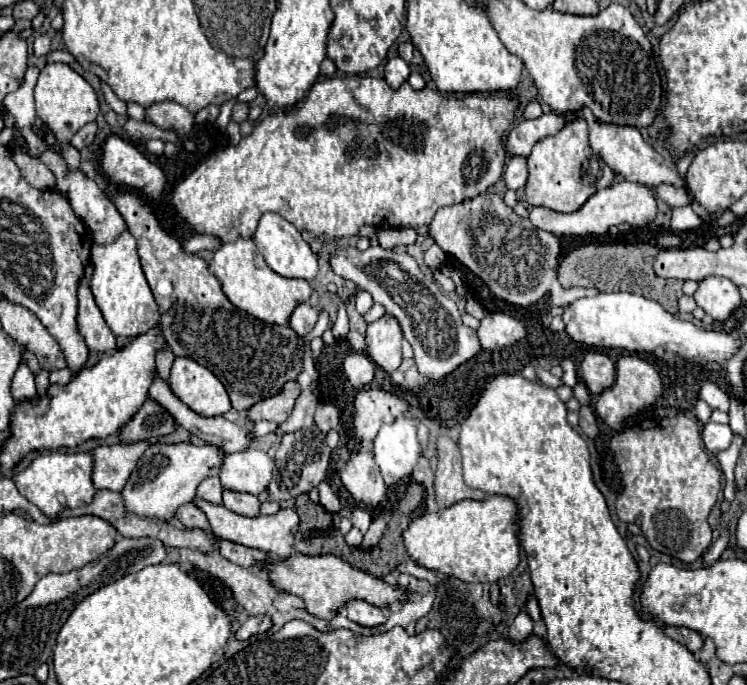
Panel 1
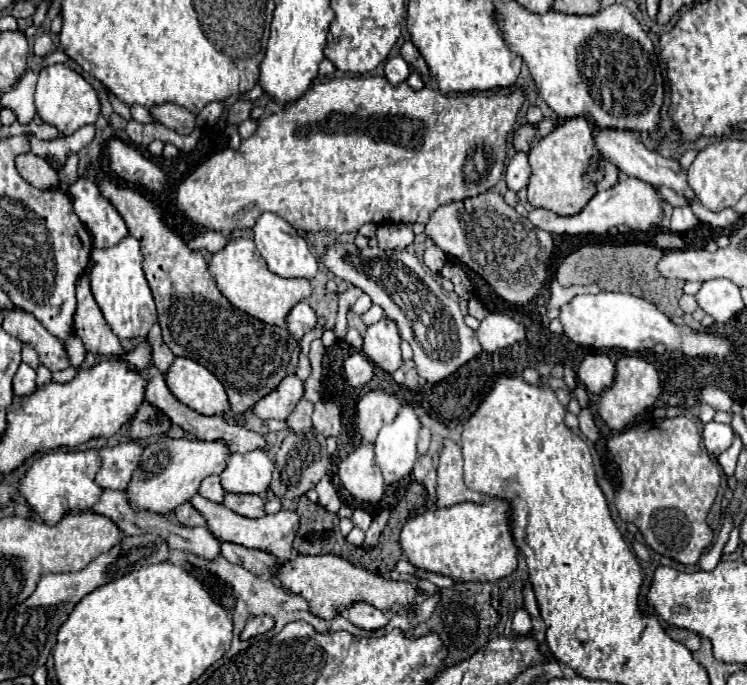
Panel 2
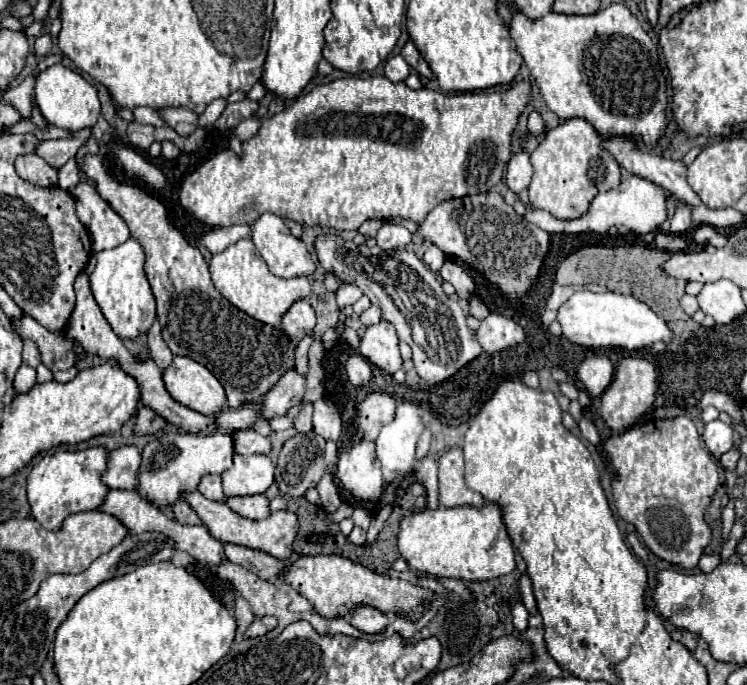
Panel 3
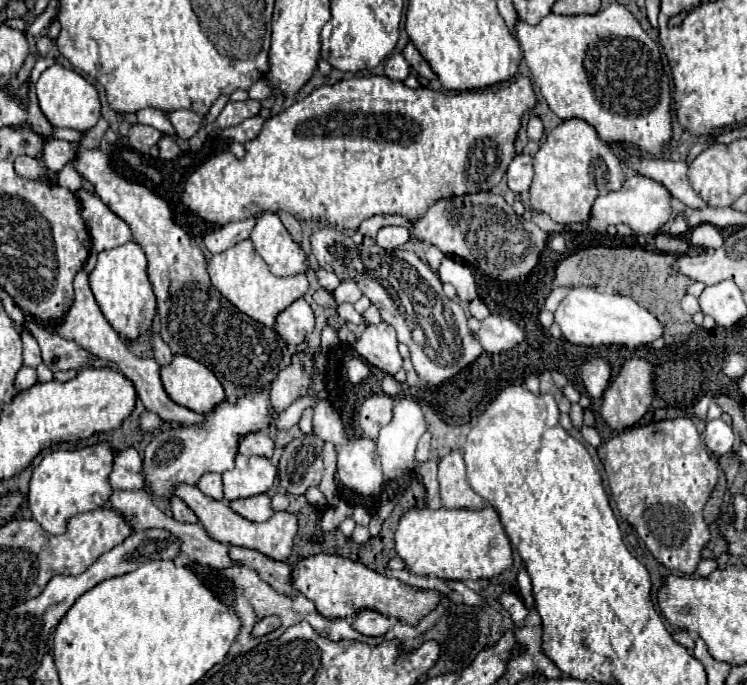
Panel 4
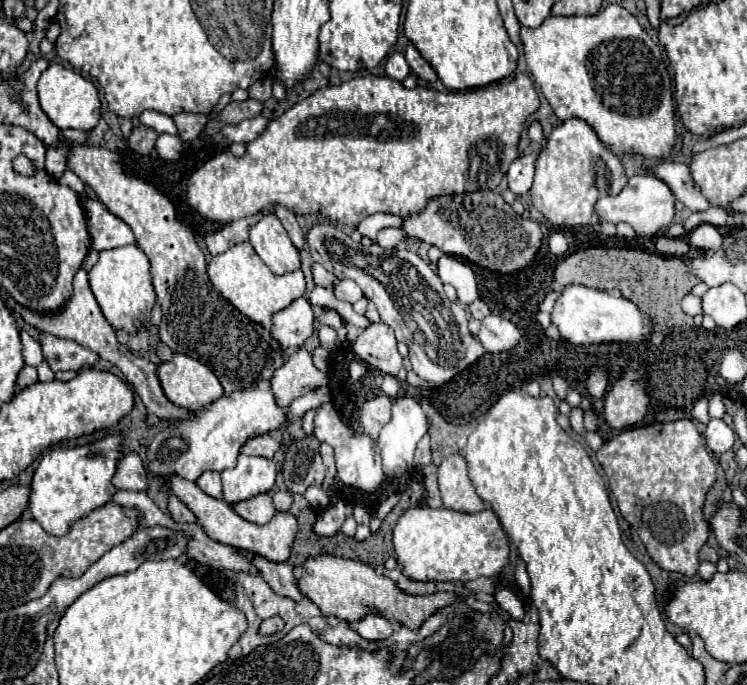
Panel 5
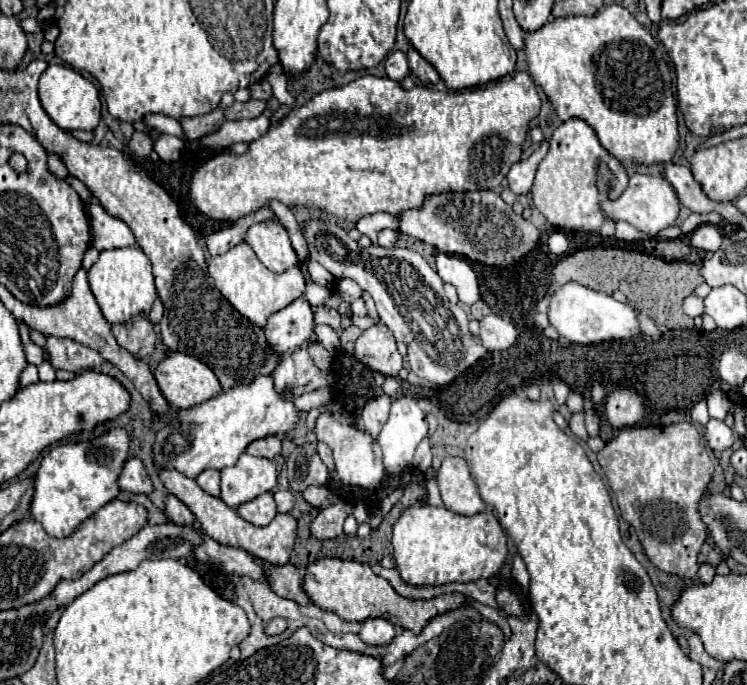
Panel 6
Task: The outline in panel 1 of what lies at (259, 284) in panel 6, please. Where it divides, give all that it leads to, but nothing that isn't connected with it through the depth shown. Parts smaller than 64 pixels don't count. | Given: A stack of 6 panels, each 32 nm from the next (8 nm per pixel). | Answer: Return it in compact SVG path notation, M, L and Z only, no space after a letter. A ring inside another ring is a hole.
M236 240L236 242L230 242L230 244L222 244L212 262L210 262L210 272L222 282L222 288L228 296L228 300L248 312L250 316L256 316L264 322L270 322L270 324L288 324L294 308L302 302L306 302L312 294L312 288L306 280L290 280L290 278L284 278L280 274L276 274L274 270L268 268L268 264L264 262L262 254L258 252L254 240Z

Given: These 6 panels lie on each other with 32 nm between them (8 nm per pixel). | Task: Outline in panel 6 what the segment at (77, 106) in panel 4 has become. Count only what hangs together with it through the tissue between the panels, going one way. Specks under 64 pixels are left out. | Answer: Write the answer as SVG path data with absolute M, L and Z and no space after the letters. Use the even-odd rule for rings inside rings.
M60 64L48 66L40 76L38 96L44 112L62 130L94 130L100 122L100 96L96 86L72 68Z

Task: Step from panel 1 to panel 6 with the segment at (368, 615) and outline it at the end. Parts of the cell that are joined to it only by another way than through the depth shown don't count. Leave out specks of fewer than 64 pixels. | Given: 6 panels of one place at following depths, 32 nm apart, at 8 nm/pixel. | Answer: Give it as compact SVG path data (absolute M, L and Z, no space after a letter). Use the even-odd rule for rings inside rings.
M368 618L364 622L360 622L360 632L358 636L366 642L366 644L388 644L394 636L396 630L394 626L384 620L384 618Z

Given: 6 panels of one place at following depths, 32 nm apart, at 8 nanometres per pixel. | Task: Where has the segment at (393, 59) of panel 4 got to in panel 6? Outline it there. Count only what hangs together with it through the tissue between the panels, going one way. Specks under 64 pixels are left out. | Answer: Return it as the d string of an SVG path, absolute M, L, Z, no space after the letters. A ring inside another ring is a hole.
M394 50L392 54L388 54L388 58L386 58L386 74L392 80L402 80L402 78L406 78L410 74L408 60L406 60L404 52Z

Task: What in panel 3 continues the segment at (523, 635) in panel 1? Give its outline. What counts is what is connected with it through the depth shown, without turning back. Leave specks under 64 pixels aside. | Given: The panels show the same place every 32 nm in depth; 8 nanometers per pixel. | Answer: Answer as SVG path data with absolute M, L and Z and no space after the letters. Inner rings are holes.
M512 602L512 616L514 616L514 630L524 632L524 628L528 628L528 616L530 614L522 602Z

